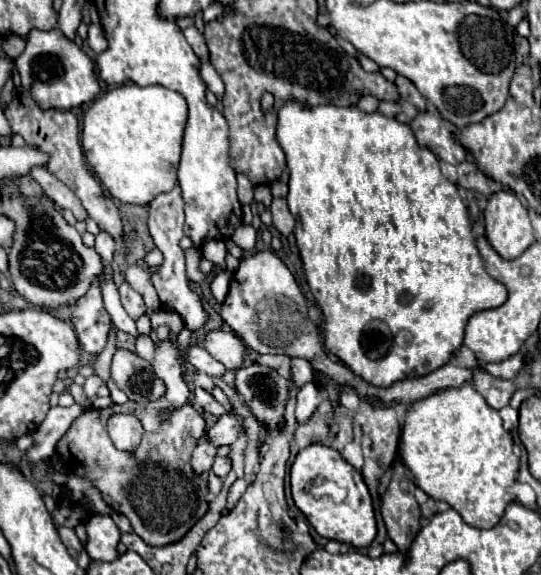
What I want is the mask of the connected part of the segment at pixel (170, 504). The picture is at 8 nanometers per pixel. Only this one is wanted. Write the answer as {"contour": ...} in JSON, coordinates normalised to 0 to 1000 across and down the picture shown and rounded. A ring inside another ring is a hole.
{"contour":[[[237,696],[233,703],[211,703],[196,713],[166,710],[155,717],[155,723],[140,727],[129,748],[111,762],[104,786],[122,821],[155,821],[155,828],[185,849],[196,877],[229,894],[270,946],[303,950],[333,939],[333,932],[340,932],[340,925],[348,925],[348,918],[355,918],[355,911],[384,887],[381,835],[362,828],[351,810],[355,783],[377,751],[377,727],[355,703],[340,703],[340,710],[318,717],[314,727],[296,737],[296,713],[288,706],[259,706]],[[218,717],[240,717],[262,734],[262,772],[244,790],[251,803],[237,803],[237,786],[214,783],[200,758],[196,734]]]}

